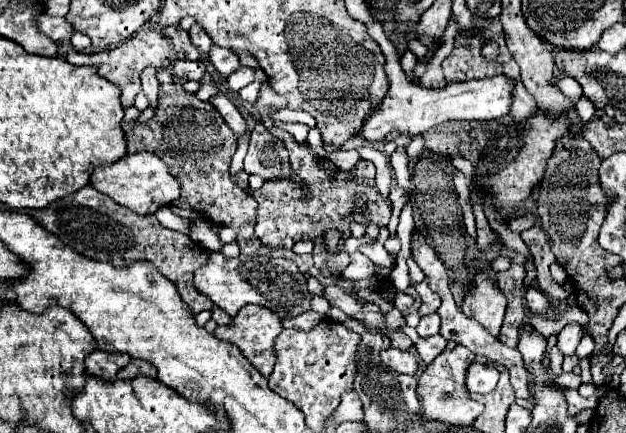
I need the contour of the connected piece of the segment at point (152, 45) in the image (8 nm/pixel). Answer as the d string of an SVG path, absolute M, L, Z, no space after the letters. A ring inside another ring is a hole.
M148 30L142 32L134 38L128 38L124 44L118 44L112 50L104 50L104 52L92 52L92 54L82 54L82 52L68 52L66 60L70 64L82 66L94 66L98 68L98 74L106 80L110 80L112 84L116 84L120 88L120 98L122 98L122 106L132 106L136 94L140 92L140 70L154 66L154 68L168 68L170 66L170 56L172 56L172 48L166 40L166 36L158 30Z

